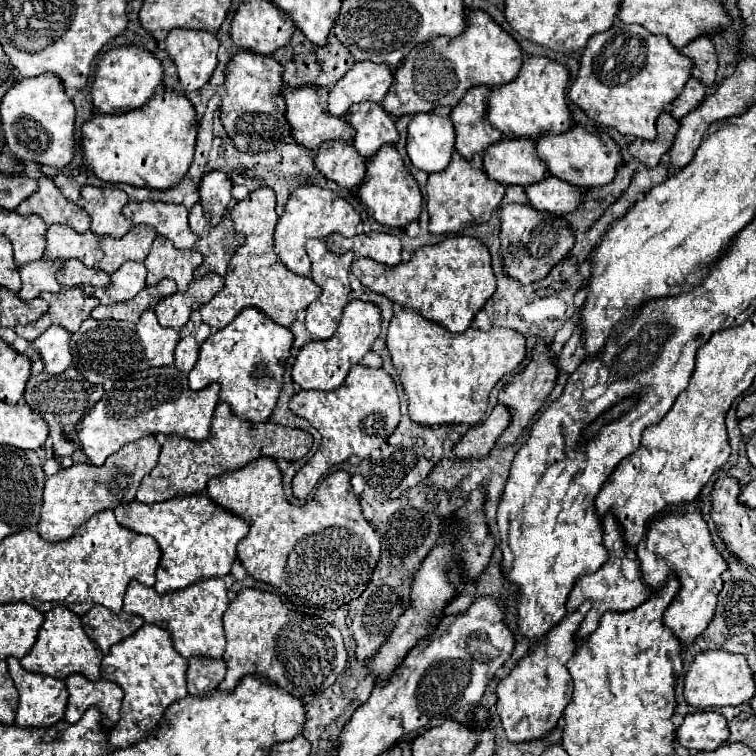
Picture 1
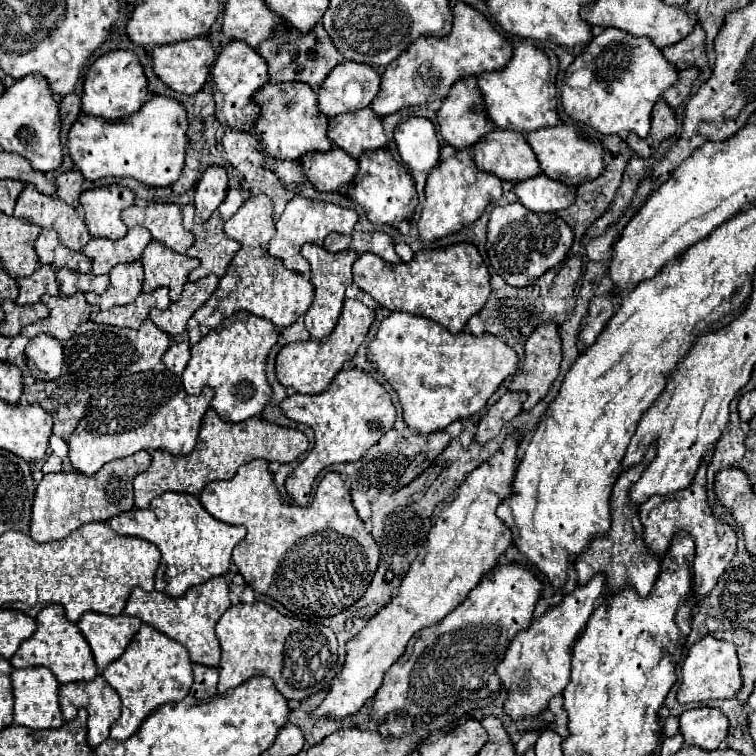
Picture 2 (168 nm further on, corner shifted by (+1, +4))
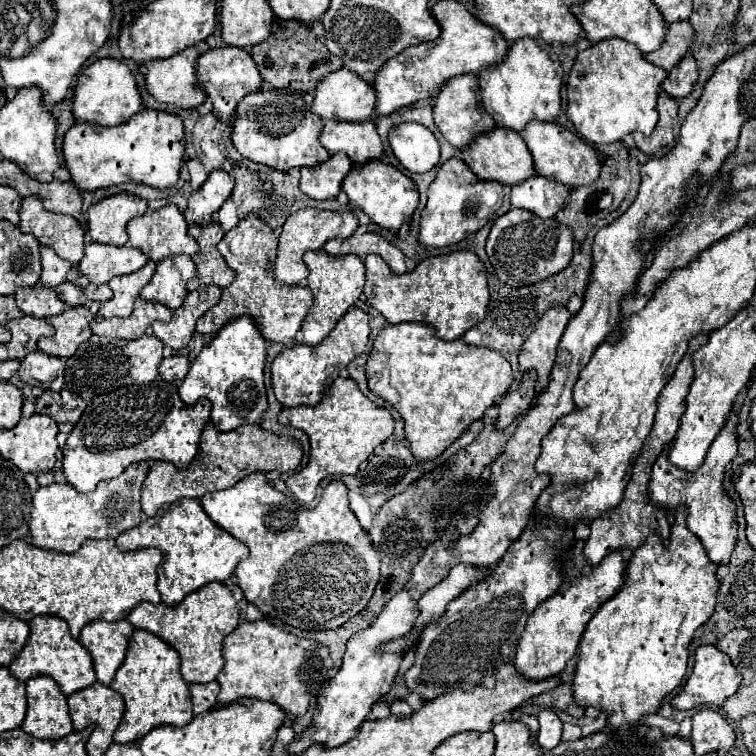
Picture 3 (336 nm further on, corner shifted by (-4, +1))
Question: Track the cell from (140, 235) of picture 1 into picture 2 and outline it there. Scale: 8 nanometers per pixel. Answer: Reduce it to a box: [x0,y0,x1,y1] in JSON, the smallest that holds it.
[82,227,152,275]

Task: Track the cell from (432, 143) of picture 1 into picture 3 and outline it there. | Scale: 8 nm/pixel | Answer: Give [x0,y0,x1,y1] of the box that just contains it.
[389,122,439,172]

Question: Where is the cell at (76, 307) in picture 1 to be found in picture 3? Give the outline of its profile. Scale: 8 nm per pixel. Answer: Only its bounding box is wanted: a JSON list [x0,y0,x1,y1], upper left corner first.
[37,306,93,358]

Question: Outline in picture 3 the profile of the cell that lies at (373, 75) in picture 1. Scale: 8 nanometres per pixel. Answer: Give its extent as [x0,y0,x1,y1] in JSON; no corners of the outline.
[311,68,375,122]

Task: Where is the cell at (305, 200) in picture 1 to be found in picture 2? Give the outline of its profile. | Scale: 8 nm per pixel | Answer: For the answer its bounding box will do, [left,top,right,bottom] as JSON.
[268,195,358,273]

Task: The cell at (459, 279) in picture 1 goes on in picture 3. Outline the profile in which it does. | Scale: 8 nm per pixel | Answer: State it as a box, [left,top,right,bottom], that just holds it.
[365,250,489,340]

